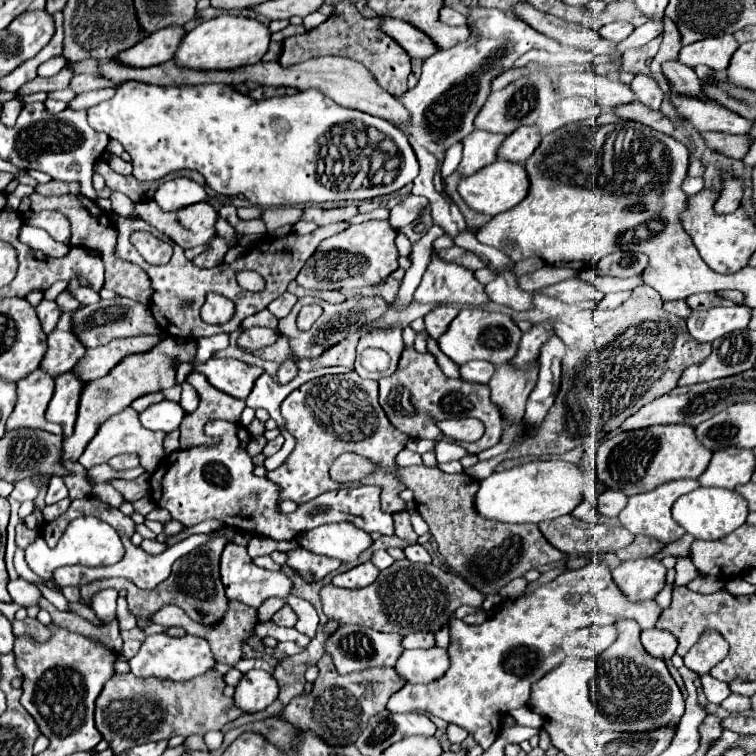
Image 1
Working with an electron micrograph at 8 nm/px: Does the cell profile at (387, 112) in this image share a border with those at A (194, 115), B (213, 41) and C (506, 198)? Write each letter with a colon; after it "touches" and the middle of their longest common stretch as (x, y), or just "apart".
A: touches (350, 107)
B: touches (244, 65)
C: apart

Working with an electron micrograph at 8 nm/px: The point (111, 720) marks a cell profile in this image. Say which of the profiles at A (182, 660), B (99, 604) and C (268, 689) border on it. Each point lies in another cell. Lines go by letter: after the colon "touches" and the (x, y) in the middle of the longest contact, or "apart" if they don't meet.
A: touches (170, 679)
B: apart
C: touches (237, 706)

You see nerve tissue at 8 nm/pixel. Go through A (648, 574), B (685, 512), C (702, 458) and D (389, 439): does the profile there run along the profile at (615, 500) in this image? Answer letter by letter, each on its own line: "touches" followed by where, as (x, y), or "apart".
A: apart
B: apart
C: touches (619, 491)
D: apart

